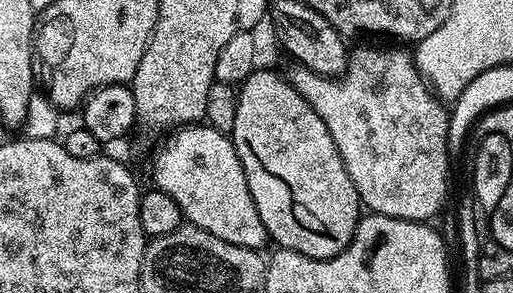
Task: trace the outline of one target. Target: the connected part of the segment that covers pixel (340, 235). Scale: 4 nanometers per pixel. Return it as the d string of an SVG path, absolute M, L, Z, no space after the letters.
M258 67L253 74L242 81L237 89L235 107L235 127L231 134L239 163L247 175L247 187L251 187L251 199L259 207L259 219L269 232L269 240L274 246L294 249L315 259L327 259L343 252L357 233L357 223L363 216L361 196L347 175L347 167L327 131L327 123L315 115L313 108L295 91L288 79L281 77L273 69Z

